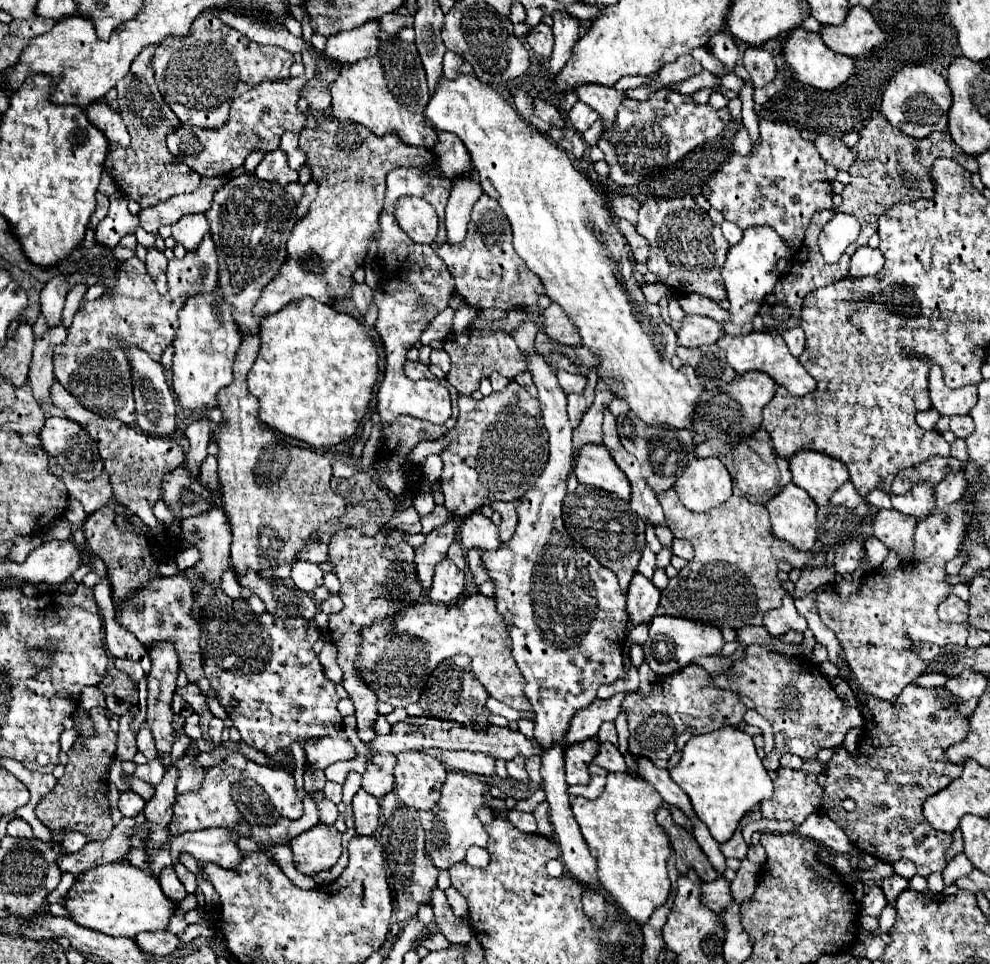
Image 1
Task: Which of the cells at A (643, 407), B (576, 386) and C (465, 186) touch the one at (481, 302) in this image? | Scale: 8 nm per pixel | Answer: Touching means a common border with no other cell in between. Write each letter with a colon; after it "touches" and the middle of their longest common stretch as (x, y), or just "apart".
A: touches (512, 242)
B: apart
C: touches (468, 224)

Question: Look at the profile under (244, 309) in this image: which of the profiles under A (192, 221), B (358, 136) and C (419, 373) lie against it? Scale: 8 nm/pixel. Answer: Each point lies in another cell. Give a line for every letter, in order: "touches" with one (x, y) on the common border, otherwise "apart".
A: touches (208, 221)
B: touches (275, 273)
C: apart

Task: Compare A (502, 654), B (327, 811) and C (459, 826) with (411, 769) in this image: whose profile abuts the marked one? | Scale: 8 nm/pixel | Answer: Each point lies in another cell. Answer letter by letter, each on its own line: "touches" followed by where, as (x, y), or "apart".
A: apart
B: apart
C: touches (440, 794)

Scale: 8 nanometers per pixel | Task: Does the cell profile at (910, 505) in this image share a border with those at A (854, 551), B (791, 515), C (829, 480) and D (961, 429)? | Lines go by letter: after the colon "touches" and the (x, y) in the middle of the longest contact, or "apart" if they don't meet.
A: apart
B: apart
C: apart
D: apart

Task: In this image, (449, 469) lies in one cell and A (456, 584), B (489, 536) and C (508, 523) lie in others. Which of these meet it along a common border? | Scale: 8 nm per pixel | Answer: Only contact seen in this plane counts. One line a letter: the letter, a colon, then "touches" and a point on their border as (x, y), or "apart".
A: touches (433, 574)
B: touches (468, 515)
C: touches (503, 500)

